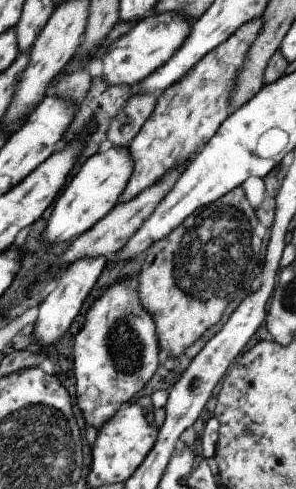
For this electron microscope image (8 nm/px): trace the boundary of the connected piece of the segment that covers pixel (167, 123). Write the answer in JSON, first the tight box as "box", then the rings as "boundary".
{"box":[117,17,261,203],"boundary":[[[261,17],[246,21],[225,41],[205,53],[182,78],[157,95],[151,115],[127,146],[134,164],[117,203],[129,201],[141,190],[156,184],[167,170],[185,158],[191,159],[213,137],[230,112],[230,97],[239,70],[261,28]]]}

